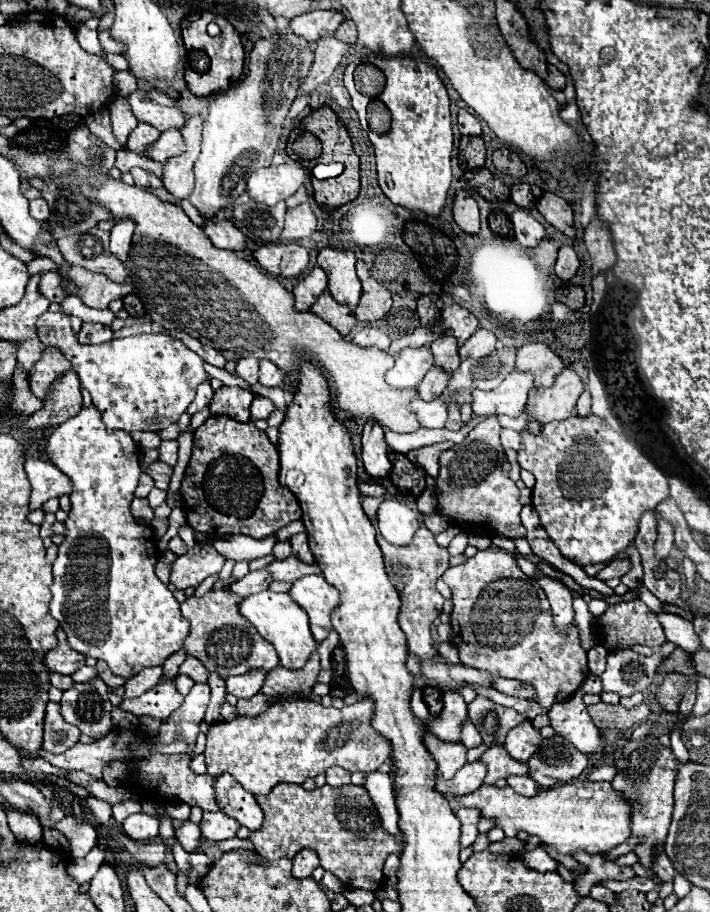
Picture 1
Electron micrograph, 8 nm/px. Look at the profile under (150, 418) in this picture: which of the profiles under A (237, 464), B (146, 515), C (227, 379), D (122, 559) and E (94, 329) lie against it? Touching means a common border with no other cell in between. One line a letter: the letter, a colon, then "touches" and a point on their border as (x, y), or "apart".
A: apart
B: apart
C: touches (206, 370)
D: touches (105, 424)
E: touches (89, 344)

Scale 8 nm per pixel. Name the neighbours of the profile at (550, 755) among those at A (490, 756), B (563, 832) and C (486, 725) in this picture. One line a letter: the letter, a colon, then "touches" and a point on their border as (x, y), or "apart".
A: touches (528, 768)
B: touches (559, 784)
C: apart

